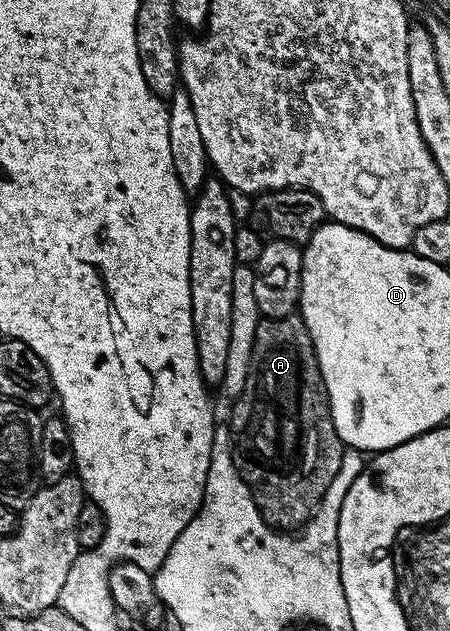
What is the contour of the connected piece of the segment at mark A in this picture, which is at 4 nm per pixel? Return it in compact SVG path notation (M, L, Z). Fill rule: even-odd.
M300 313L261 319L259 328L255 328L253 355L240 401L241 414L235 415L231 421L233 459L235 468L239 468L239 476L243 476L255 504L270 526L281 530L304 527L321 505L331 480L335 480L347 447L339 432L335 432L321 369L313 355L311 332L307 332L307 324Z

